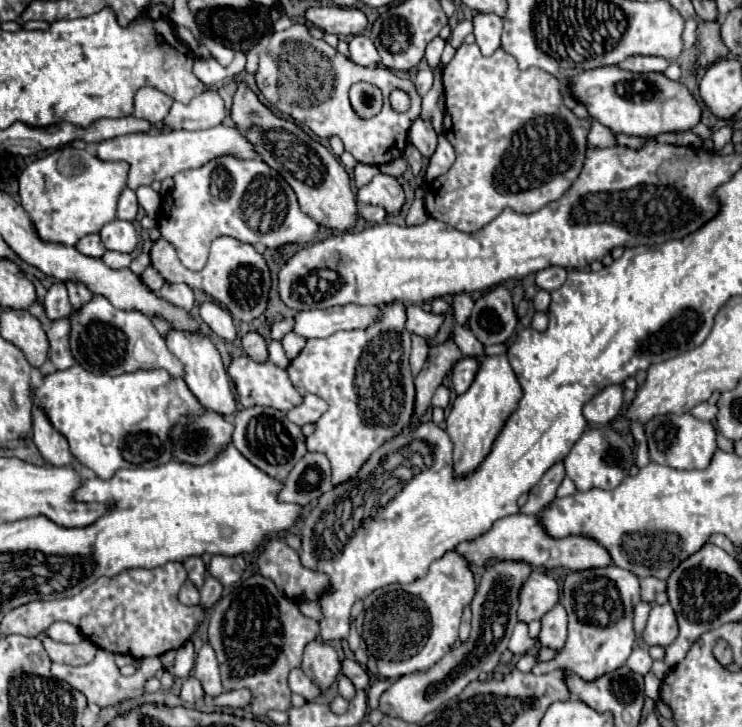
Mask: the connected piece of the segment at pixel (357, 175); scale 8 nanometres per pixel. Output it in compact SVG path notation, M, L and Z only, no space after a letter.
M358 164L354 170L354 184L360 188L364 184L368 184L374 176L378 174L376 166L368 166L368 164Z

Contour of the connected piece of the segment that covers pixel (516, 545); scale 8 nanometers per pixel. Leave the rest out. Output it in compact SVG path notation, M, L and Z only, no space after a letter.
M526 514L506 516L494 522L494 526L482 536L476 536L474 540L466 540L458 544L454 550L468 564L476 564L476 566L486 566L492 560L494 562L496 560L522 560L530 566L544 566L544 568L562 566L570 570L588 570L588 568L602 568L602 566L612 564L610 554L598 542L590 538L582 538L582 536L568 536L562 540L554 540L544 532L538 516L526 516Z

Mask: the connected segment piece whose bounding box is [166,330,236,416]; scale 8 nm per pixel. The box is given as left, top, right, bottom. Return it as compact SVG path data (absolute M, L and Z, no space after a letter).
M170 330L168 338L166 338L168 350L184 364L186 368L186 384L192 390L192 394L198 398L198 402L212 412L218 412L222 416L230 416L236 412L236 398L228 380L228 374L224 370L224 364L220 360L218 350L214 348L214 344L210 342L208 336L204 334L188 334L188 332L178 332L178 330Z

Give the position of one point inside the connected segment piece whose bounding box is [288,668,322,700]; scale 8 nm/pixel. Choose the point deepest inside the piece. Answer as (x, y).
(300, 683)

